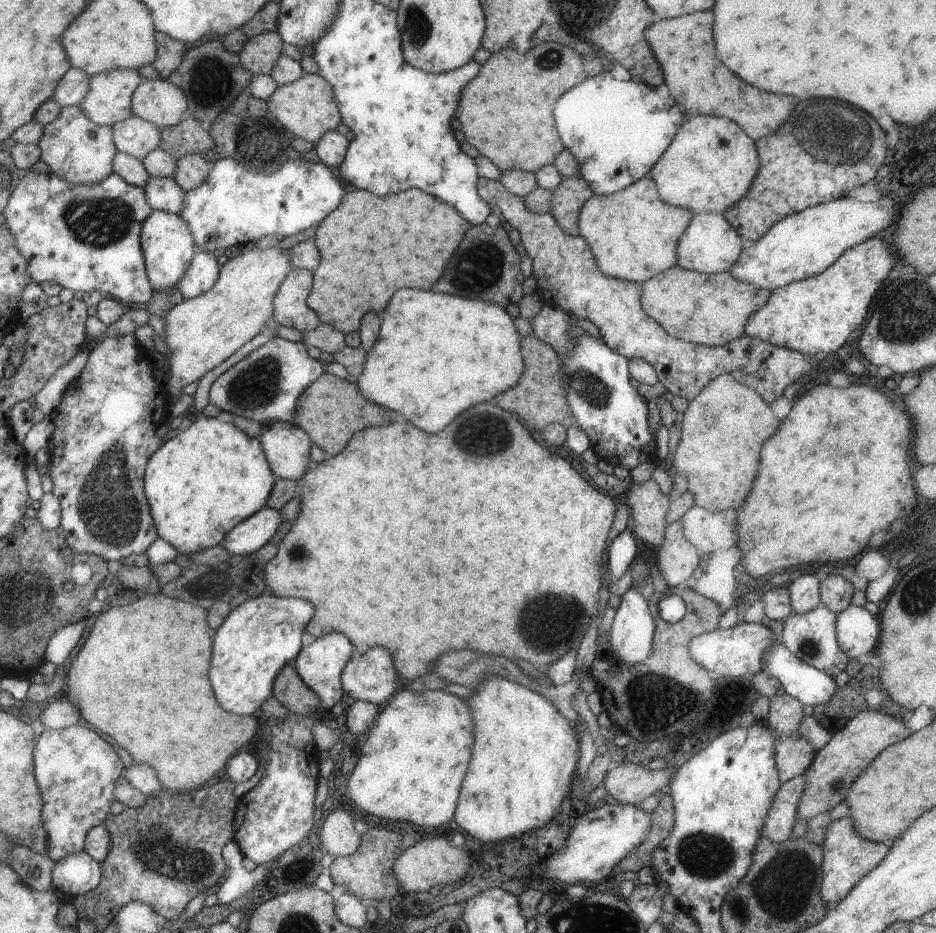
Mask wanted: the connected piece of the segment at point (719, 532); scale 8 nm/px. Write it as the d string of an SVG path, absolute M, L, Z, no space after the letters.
M694 505L680 519L687 539L699 548L703 557L720 548L728 550L737 543L736 510L712 512Z

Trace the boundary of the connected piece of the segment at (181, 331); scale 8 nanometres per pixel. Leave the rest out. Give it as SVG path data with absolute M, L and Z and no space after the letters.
M274 244L266 249L254 247L252 250L242 252L234 258L228 259L221 268L219 279L216 280L215 286L210 291L194 299L184 299L173 306L165 316L164 338L172 352L170 360L167 359L167 361L171 366L169 392L173 404L182 396L184 386L195 380L200 380L215 366L222 365L226 358L234 354L251 338L254 338L272 321L275 296L294 266L291 264L288 251L286 252L284 248L277 247Z

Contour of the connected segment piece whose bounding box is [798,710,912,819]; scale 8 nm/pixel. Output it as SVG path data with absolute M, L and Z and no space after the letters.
M863 710L851 718L848 724L833 734L824 748L816 751L812 764L805 770L807 790L800 799L798 818L811 819L820 813L828 813L847 799L851 784L875 762L875 758L888 747L907 739L912 731L904 721L878 710Z

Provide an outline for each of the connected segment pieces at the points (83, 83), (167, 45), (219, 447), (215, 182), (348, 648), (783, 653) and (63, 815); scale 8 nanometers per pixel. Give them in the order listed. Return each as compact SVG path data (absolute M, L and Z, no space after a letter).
M74 67L63 78L54 98L65 107L81 105L91 91L93 76L84 69Z
M155 32L157 55L152 63L160 78L166 79L182 62L187 51L182 41L176 40L166 33Z
M197 415L191 426L164 443L146 468L146 493L151 513L158 526L159 536L167 540L179 554L198 552L222 544L231 530L243 520L267 506L278 478L272 472L270 461L258 437L248 436L243 429L229 423L224 417Z
M226 157L213 163L210 174L207 174L206 180L199 187L185 191L179 215L190 225L199 250L212 253L216 250L226 250L230 246L242 248L246 242L257 241L268 235L278 241L308 227L316 227L334 208L338 208L344 194L346 190L342 182L336 178L334 170L324 166L321 161L316 162L316 158L312 162L291 160L272 174L268 174L257 173L246 168L244 164Z
M328 633L313 638L296 657L295 668L303 681L320 697L323 714L330 713L330 708L340 702L344 696L342 674L344 667L355 655L355 645L344 633Z
M782 642L772 644L768 648L767 655L763 656L763 668L783 684L786 693L797 698L803 705L815 707L818 704L826 704L836 692L836 684L829 673L822 672L820 669L801 661Z
M85 723L63 729L46 727L37 744L35 761L37 779L45 798L43 817L48 832L49 856L59 862L71 854L84 851L90 831L112 815L112 806L117 800L116 791L120 779L125 776L126 764L116 752L113 741Z

